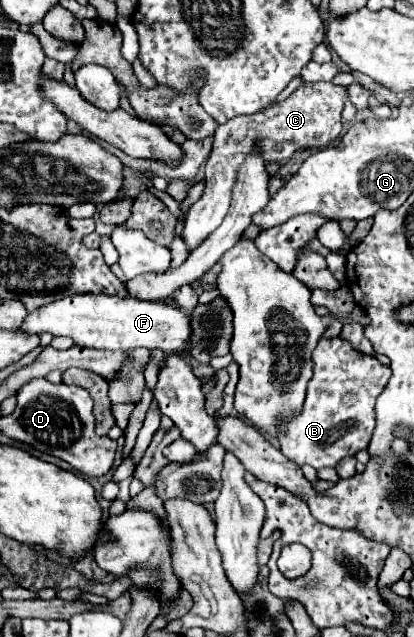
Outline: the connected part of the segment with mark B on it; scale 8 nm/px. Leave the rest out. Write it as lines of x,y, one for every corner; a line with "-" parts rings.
341,337
321,339
311,357
313,357
313,377
307,385
305,403
293,419
279,423
277,439
281,443
281,453
297,465
311,465
315,469
335,467
341,459
355,457
361,449
369,445
369,439
375,429
375,401
379,393
387,387
391,371
387,365
381,365
375,357
355,351
351,343

